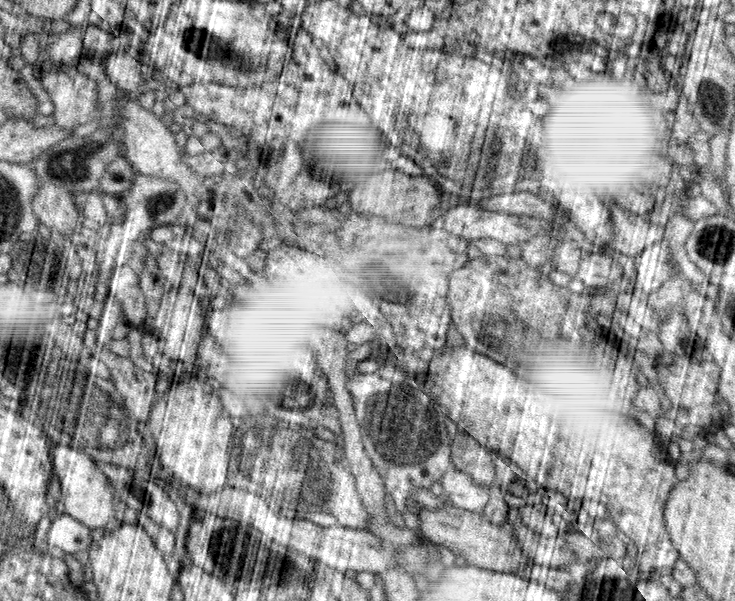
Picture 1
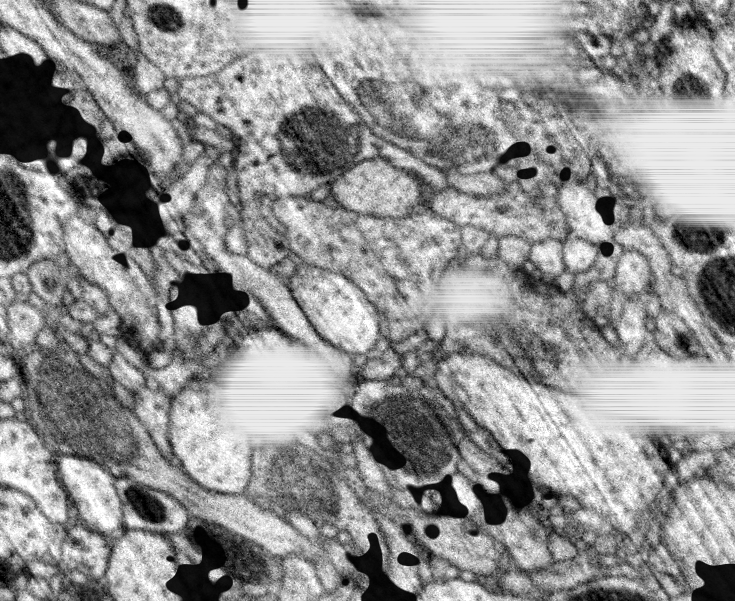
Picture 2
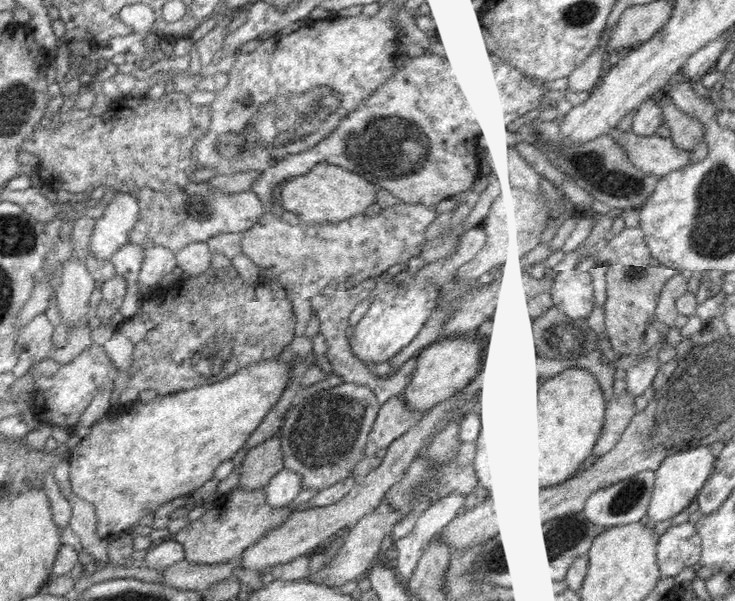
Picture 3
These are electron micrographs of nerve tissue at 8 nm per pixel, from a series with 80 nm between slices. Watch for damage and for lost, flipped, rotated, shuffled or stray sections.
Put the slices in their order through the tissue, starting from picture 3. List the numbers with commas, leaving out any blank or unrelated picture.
3, 2, 1

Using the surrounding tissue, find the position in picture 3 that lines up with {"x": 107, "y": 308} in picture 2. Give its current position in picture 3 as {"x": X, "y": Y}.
{"x": 655, "y": 304}

